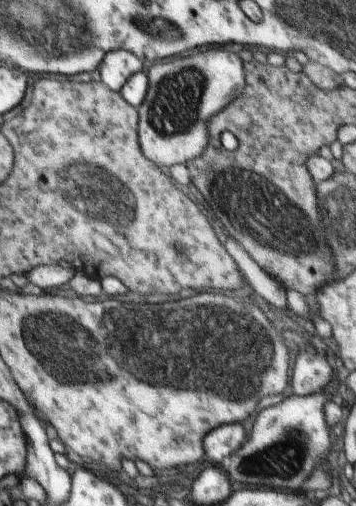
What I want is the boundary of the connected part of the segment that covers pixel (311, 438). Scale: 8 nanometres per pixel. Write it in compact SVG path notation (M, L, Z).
M324 390L312 395L290 396L286 400L282 398L278 406L264 408L256 416L250 440L246 440L246 426L238 422L224 424L222 428L210 432L210 440L206 440L209 462L212 460L214 464L221 463L231 480L244 484L266 484L278 490L300 488L311 478L317 467L326 467L329 464L332 439L330 440L331 431L328 428L325 407L330 398Z

